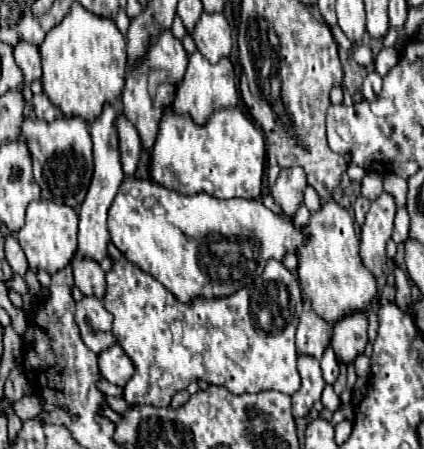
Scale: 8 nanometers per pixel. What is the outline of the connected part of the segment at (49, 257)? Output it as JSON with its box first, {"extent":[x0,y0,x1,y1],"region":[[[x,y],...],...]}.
{"extent":[17,201,77,275],"region":[[[37,201],[27,207],[27,217],[17,239],[27,255],[29,269],[45,269],[51,275],[61,271],[75,255],[77,249],[77,213],[69,205],[57,205],[53,201]]]}

